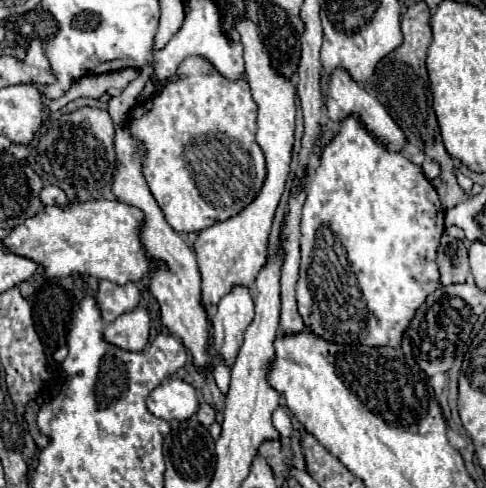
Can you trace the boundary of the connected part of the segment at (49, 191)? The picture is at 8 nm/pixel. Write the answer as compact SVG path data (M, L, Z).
M48 185L48 187L44 187L44 193L40 193L40 199L44 201L44 205L64 207L64 203L66 203L66 193L64 193L60 187Z

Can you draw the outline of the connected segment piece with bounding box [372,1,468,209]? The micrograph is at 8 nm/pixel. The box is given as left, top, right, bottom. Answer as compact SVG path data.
M416 1L402 15L402 33L404 33L404 43L378 63L376 73L372 77L372 89L378 101L388 109L390 117L404 129L404 133L408 133L410 143L414 143L414 139L418 139L420 133L420 139L424 143L424 153L436 159L442 167L442 185L438 187L440 203L444 209L452 209L454 205L466 201L468 197L464 195L462 187L456 183L456 175L452 171L454 161L442 143L436 115L432 109L432 91L426 73L426 51L432 41L432 29L430 29L430 9L424 1Z

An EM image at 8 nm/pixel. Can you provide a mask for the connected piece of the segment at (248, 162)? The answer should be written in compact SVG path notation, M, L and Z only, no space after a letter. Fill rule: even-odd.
M188 57L178 69L180 79L130 111L130 137L144 145L142 175L174 231L202 231L238 215L254 201L266 179L266 159L256 143L256 103L244 79L230 81L200 57Z

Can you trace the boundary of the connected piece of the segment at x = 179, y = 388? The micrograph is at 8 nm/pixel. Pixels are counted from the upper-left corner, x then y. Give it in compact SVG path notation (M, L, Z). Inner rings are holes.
M182 379L162 381L148 395L148 409L152 415L164 421L186 421L200 407L200 393Z

